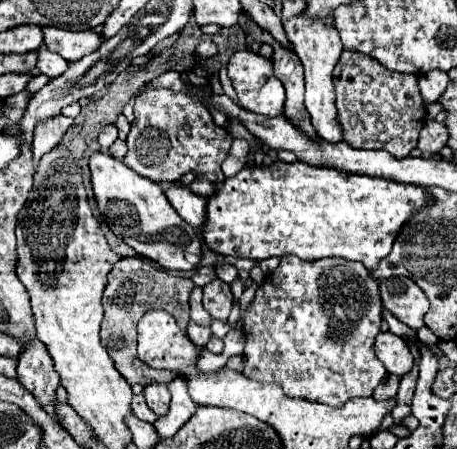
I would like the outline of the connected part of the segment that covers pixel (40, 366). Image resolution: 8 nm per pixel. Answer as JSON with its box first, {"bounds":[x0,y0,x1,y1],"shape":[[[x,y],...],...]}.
{"bounds":[18,339,60,419],"shape":[[[34,339],[34,343],[30,343],[30,345],[24,345],[24,349],[26,349],[26,351],[20,355],[20,363],[18,363],[18,381],[22,381],[22,385],[40,401],[40,405],[42,405],[54,419],[58,419],[56,413],[54,413],[52,403],[56,401],[56,387],[60,385],[60,381],[58,381],[58,373],[56,373],[54,367],[52,367],[52,359],[50,359],[50,355],[46,353],[46,347],[40,343],[40,339]]]}

